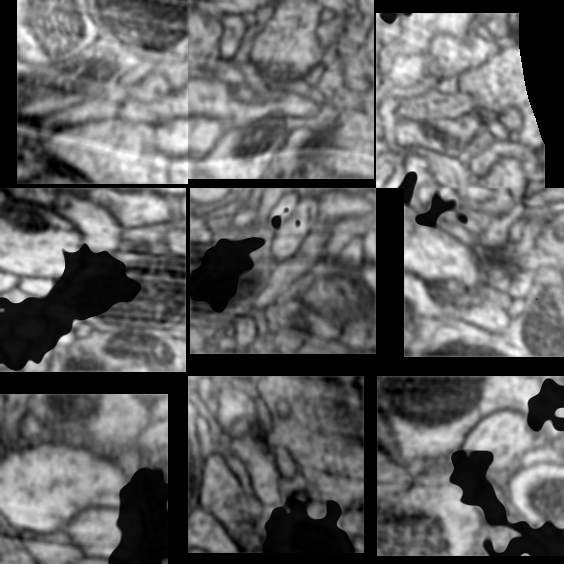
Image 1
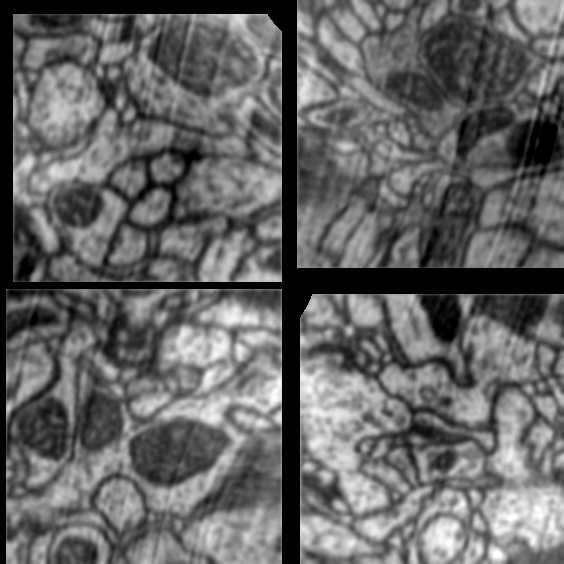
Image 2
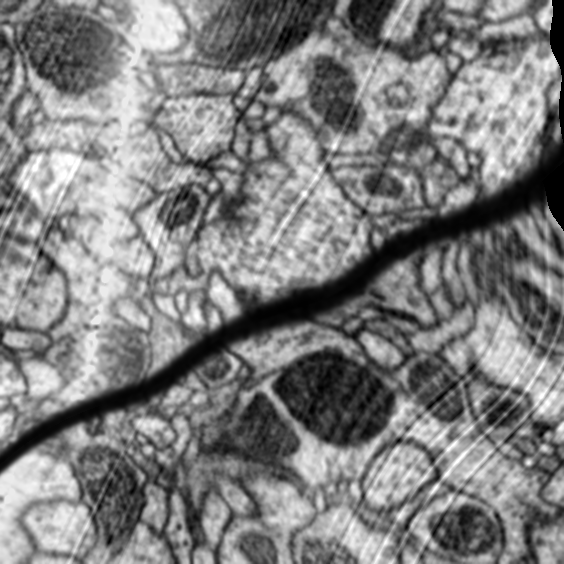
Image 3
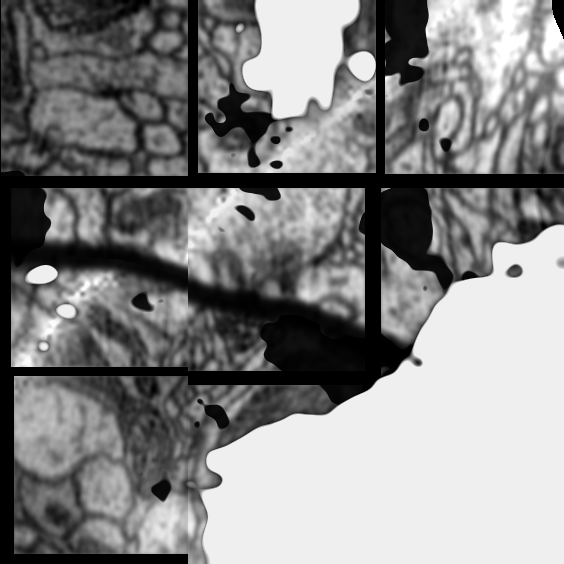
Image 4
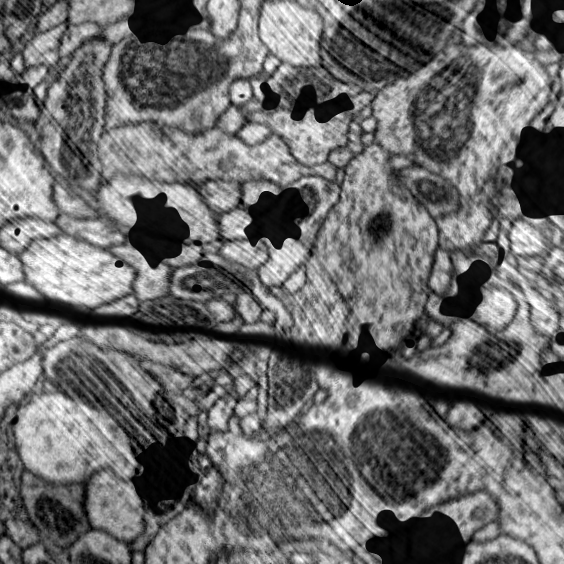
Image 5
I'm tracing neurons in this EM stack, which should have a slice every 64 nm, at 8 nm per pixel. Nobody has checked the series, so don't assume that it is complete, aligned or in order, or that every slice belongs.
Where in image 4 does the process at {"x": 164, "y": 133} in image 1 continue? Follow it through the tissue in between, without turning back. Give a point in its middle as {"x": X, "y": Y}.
{"x": 146, "y": 109}

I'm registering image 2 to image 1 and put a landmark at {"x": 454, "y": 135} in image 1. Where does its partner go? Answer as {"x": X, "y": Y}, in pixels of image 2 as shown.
{"x": 420, "y": 462}

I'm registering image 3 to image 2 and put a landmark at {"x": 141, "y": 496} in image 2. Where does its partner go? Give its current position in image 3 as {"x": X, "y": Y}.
{"x": 371, "y": 462}

